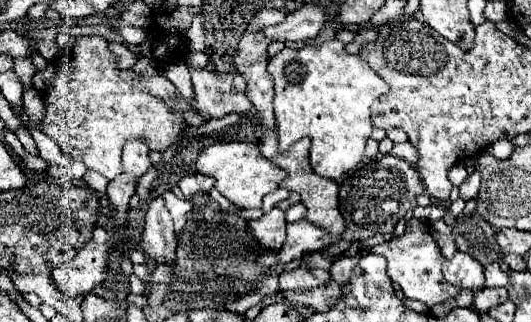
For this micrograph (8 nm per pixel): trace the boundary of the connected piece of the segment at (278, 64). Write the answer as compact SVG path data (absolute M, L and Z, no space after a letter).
M331 39L321 43L319 47L305 45L301 49L283 49L279 55L275 55L267 71L275 79L275 119L277 119L277 139L279 139L279 151L285 153L295 141L301 137L311 139L311 151L309 151L309 161L311 169L325 177L325 179L339 179L347 171L355 169L365 151L365 143L371 137L371 115L369 107L371 103L387 93L385 81L367 67L367 63L359 55L349 55L345 51L345 43Z

